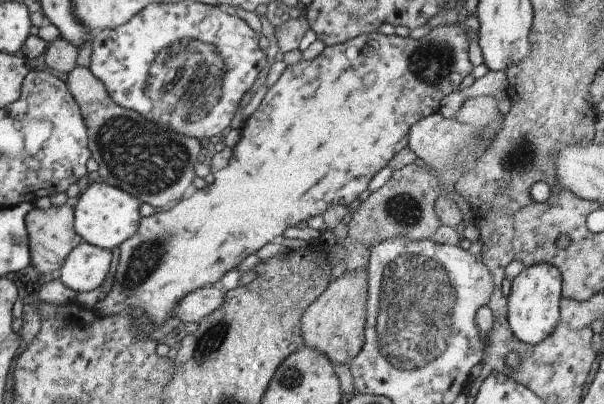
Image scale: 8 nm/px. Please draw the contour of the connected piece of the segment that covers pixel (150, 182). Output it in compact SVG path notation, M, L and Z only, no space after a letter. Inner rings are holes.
M75 65L68 72L66 82L68 91L76 102L87 131L87 148L98 168L94 178L115 185L133 195L140 203L148 203L154 209L168 209L174 201L186 196L192 190L194 162L201 159L199 140L189 138L171 129L160 127L152 120L141 118L136 112L118 107L107 94L105 87L85 67Z

